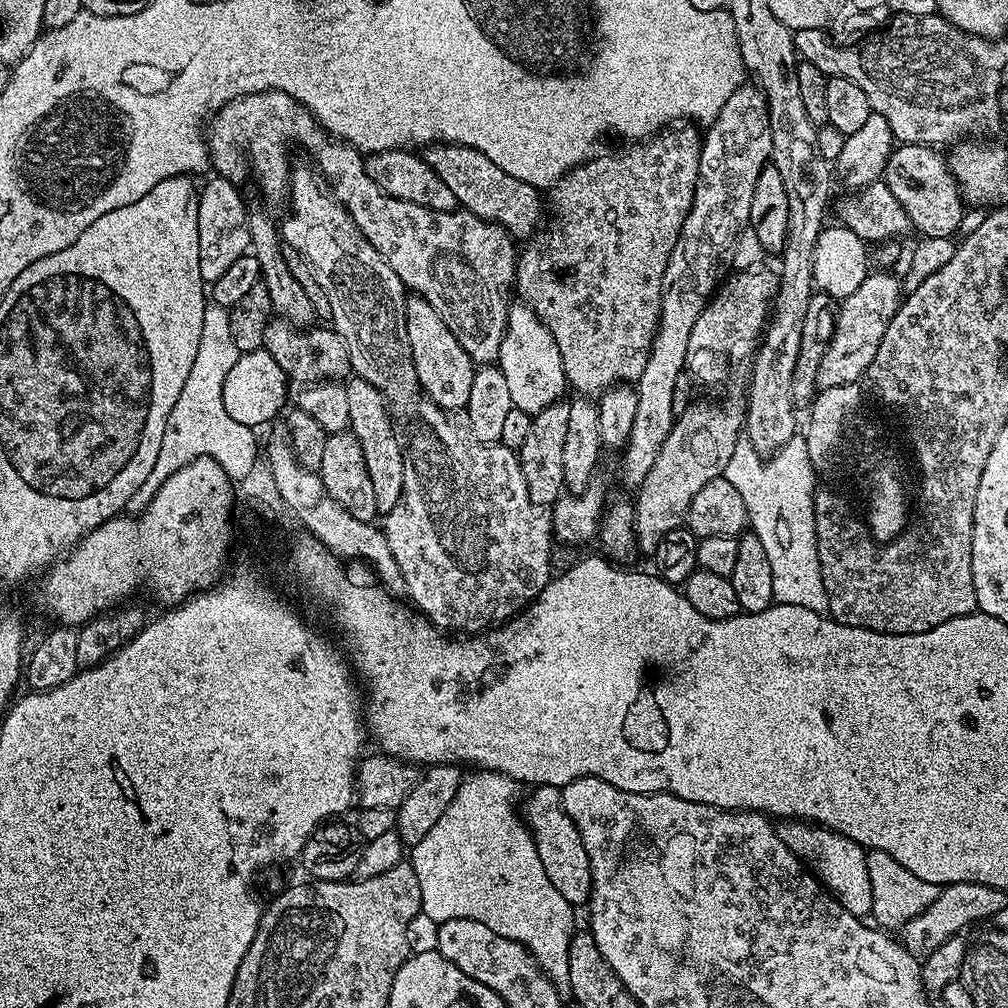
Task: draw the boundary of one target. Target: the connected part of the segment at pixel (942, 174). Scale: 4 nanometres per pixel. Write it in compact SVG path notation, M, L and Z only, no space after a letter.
M897 143L888 156L884 167L883 181L890 186L890 194L898 198L902 210L910 218L913 229L921 237L955 237L959 222L966 211L966 201L960 195L960 183L948 169L947 159L939 156L935 147L927 144Z

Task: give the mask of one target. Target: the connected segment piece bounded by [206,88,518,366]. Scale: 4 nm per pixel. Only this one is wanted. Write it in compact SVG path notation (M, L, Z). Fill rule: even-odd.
M273 88L268 89L267 92L255 92L254 94L246 94L245 96L236 96L233 98L233 100L229 100L228 103L223 104L220 109L216 111L216 113L211 117L210 123L207 125L206 128L206 143L208 145L208 155L210 157L210 164L213 169L217 168L219 175L223 177L223 179L230 180L233 182L240 182L240 179L243 178L244 176L244 163L248 163L250 167L252 167L252 176L254 179L256 179L256 184L258 187L260 187L260 192L262 195L265 196L266 199L268 200L280 200L289 195L290 192L290 163L288 164L288 140L297 140L298 143L301 144L302 147L304 148L309 148L310 151L312 151L312 156L316 161L314 161L315 167L318 169L321 177L327 183L330 185L330 191L333 196L336 197L336 200L348 213L350 214L350 218L354 218L354 222L358 226L358 230L362 230L362 234L366 238L366 242L370 242L370 246L374 246L374 250L378 250L378 254L382 254L382 258L386 258L386 262L390 266L390 270L394 270L394 274L398 274L398 278L400 281L404 284L405 289L409 293L415 294L420 296L423 300L426 302L430 302L430 306L434 306L434 310L438 310L438 314L442 314L442 322L446 322L446 326L450 326L450 334L454 334L454 338L458 338L458 342L462 346L462 350L466 350L466 354L470 354L470 358L472 359L473 365L476 366L492 366L497 363L500 359L500 351L502 350L502 338L504 337L504 331L506 330L506 322L508 321L508 310L510 307L510 299L508 300L508 288L510 292L510 285L515 281L516 279L516 261L518 259L518 248L517 245L514 243L512 239L512 235L508 231L506 231L505 228L502 226L498 226L497 224L491 224L490 222L486 222L482 218L478 218L474 214L470 214L469 212L465 212L463 210L453 210L451 212L439 212L438 210L430 210L426 206L418 206L414 202L402 202L398 198L390 198L390 194L386 194L383 192L379 186L374 182L374 178L370 178L370 174L366 174L366 170L364 169L364 162L365 162L365 157L361 155L361 153L357 152L356 149L351 148L349 144L343 143L331 136L328 135L327 132L324 131L323 128L320 127L320 123L316 121L316 119L313 118L312 116L312 111L310 111L309 108L306 106L302 106L300 103L298 103L294 98L290 98L290 94L286 94L285 92L279 92L278 90L274 90Z

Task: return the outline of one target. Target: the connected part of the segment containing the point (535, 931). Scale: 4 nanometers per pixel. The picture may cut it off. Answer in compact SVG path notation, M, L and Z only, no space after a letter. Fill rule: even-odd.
M476 770L473 773L473 776L465 775L461 779L454 802L446 806L446 814L434 822L430 834L426 834L422 842L411 845L410 863L418 878L418 890L422 890L420 911L425 917L428 915L436 920L437 925L454 918L470 918L482 922L482 926L490 926L490 930L502 934L502 938L523 944L553 986L562 994L567 993L570 986L570 942L578 928L572 917L574 906L566 902L554 886L550 886L550 878L546 878L546 870L542 870L542 858L538 858L532 833L518 811L521 785L501 772Z

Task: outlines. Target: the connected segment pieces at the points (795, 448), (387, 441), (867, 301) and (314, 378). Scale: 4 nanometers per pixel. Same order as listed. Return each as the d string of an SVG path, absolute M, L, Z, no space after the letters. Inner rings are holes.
M797 434L786 442L770 458L759 456L747 438L742 438L734 446L734 455L726 462L724 477L742 494L742 502L746 502L748 522L751 532L762 542L762 550L766 550L766 558L770 562L770 571L774 574L774 601L786 606L802 606L802 610L814 610L827 613L828 599L826 586L822 586L822 570L818 566L818 546L816 545L816 485L817 469L810 462L810 450L806 446L803 435Z
M352 378L344 384L346 398L350 405L350 431L358 438L362 446L362 454L366 457L366 470L370 472L370 483L374 489L374 506L377 513L386 514L398 506L398 498L402 498L404 485L404 449L398 439L398 433L392 426L391 419L386 418L383 411L376 412L378 393L370 382Z
M888 270L877 271L869 271L862 286L850 298L839 301L834 334L826 346L826 354L822 354L822 366L818 366L817 389L859 381L874 362L874 354L882 346L882 334L886 334L886 326L890 326L890 318L894 318L902 299L901 277L891 276Z
M272 318L264 331L263 348L278 362L289 381L296 383L297 380L300 386L319 384L329 378L344 378L350 372L346 342L342 342L342 338L331 327L316 327L295 328L288 320Z

